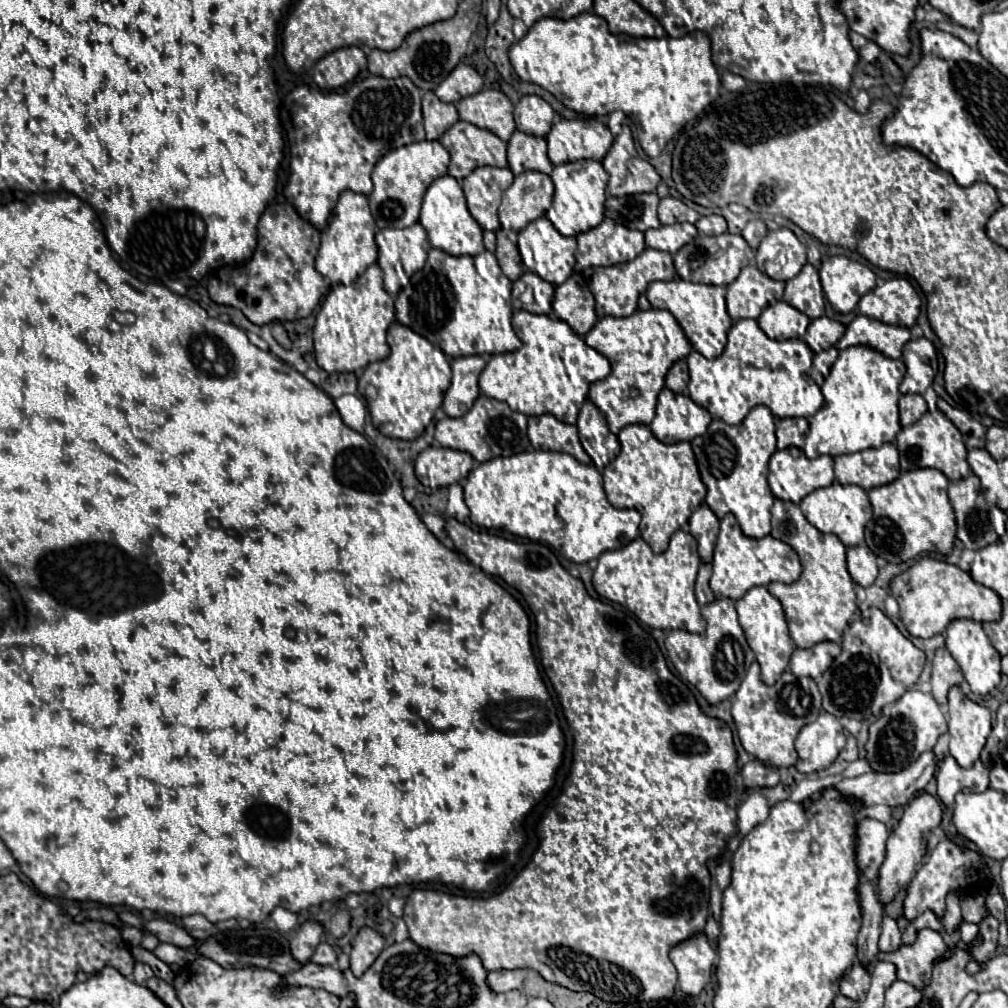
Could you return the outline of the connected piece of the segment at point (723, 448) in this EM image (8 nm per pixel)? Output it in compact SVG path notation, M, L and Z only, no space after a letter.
M757 405L739 425L727 425L721 419L713 419L707 433L691 441L693 453L699 465L701 479L707 487L705 503L709 509L723 519L727 513L733 513L739 521L741 531L747 537L761 539L769 535L771 525L771 505L775 495L769 489L769 457L775 447L775 419L769 407Z

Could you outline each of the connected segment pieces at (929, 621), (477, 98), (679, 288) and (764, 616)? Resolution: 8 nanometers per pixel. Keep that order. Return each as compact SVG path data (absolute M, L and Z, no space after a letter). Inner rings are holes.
M921 557L907 571L893 577L891 597L899 603L899 617L913 637L933 637L941 633L953 619L973 619L979 623L997 621L1001 617L1001 599L989 587L975 583L971 575L957 565Z
M483 89L475 95L469 95L455 107L463 121L469 121L481 129L489 129L503 141L507 141L515 131L513 103L497 89Z
M673 279L673 281L653 281L647 287L645 295L653 307L667 309L679 321L691 347L699 351L703 357L713 359L723 353L723 347L727 343L727 329L733 323L725 309L725 287Z
M753 587L753 589L749 589L735 603L735 607L737 607L737 613L739 613L739 623L741 623L743 631L745 631L747 643L753 649L753 653L755 653L759 665L761 665L761 679L767 685L773 685L781 677L781 673L787 669L789 657L793 653L793 639L791 639L789 629L787 629L783 607L781 607L779 599L775 599L767 591L767 587Z

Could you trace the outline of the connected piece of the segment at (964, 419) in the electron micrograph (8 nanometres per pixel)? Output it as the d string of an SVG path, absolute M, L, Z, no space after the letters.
M939 399L939 409L953 421L953 425L963 433L963 441L967 449L983 449L985 447L985 433L987 427L981 425L970 413L963 409L951 407L949 403Z

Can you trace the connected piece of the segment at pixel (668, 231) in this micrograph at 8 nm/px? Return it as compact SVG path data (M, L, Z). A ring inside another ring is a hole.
M675 223L673 225L661 225L659 229L645 231L645 243L651 249L677 253L685 243L691 242L698 234L694 224Z

